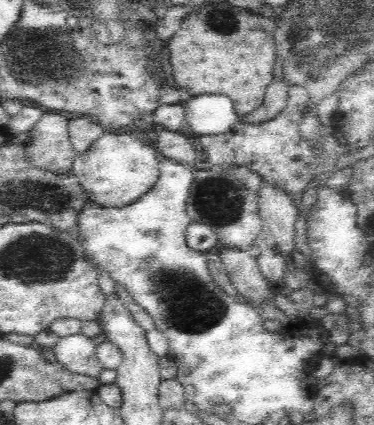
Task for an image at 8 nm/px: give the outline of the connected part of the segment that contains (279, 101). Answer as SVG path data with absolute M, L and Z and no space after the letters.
M274 79L267 86L263 103L245 117L240 116L240 120L247 121L249 124L258 124L277 117L283 111L292 88L293 86L287 80L277 81Z

